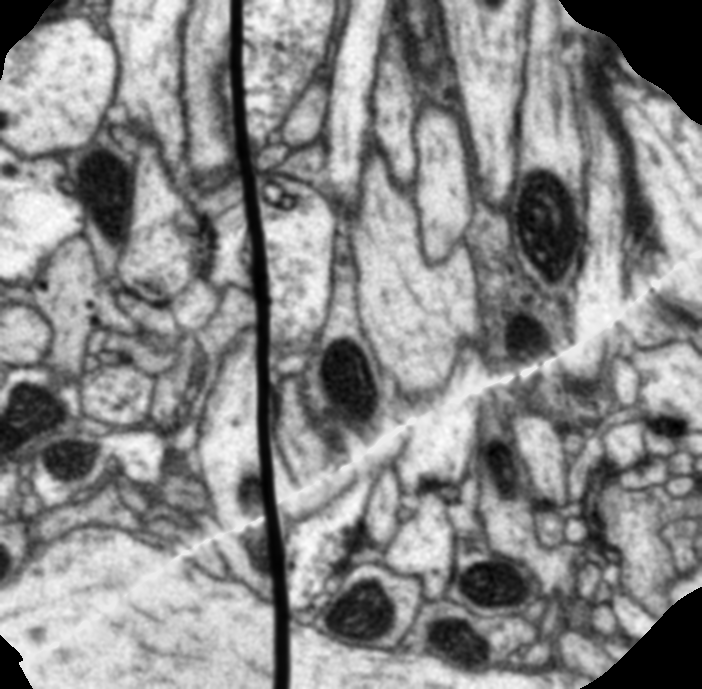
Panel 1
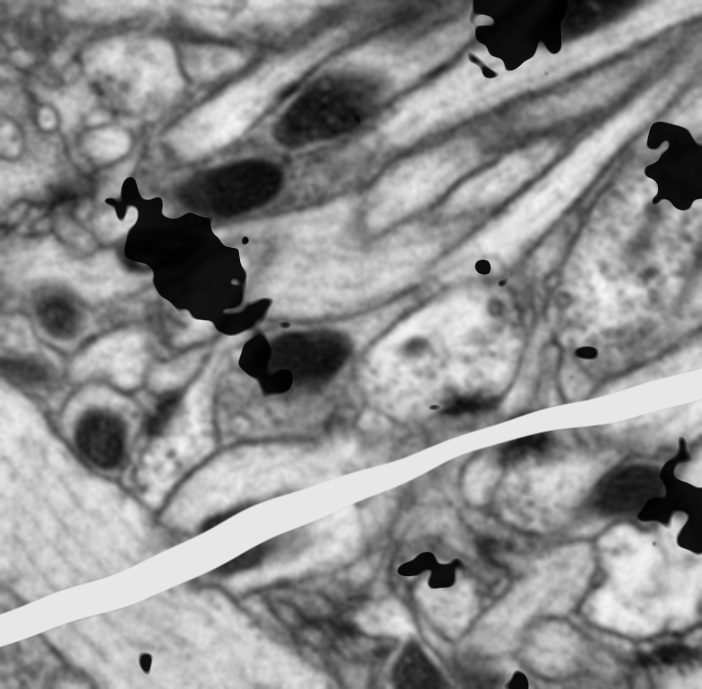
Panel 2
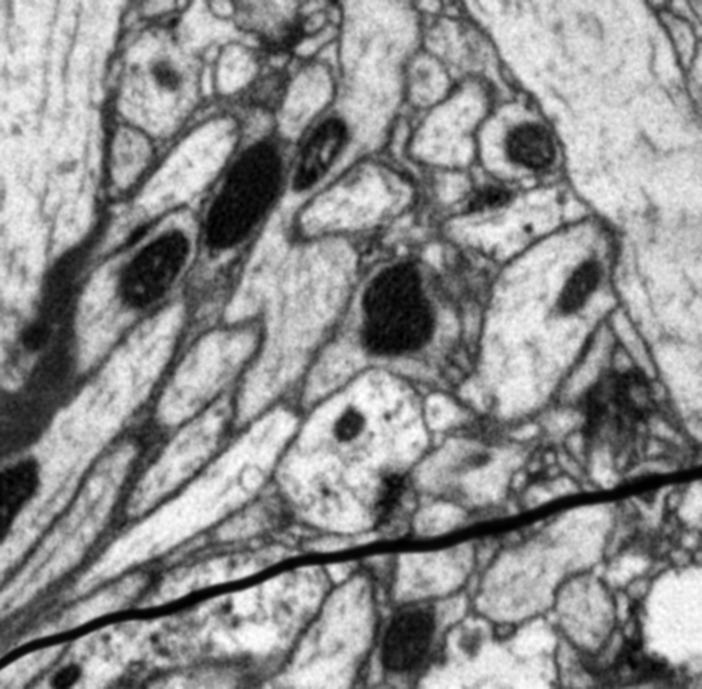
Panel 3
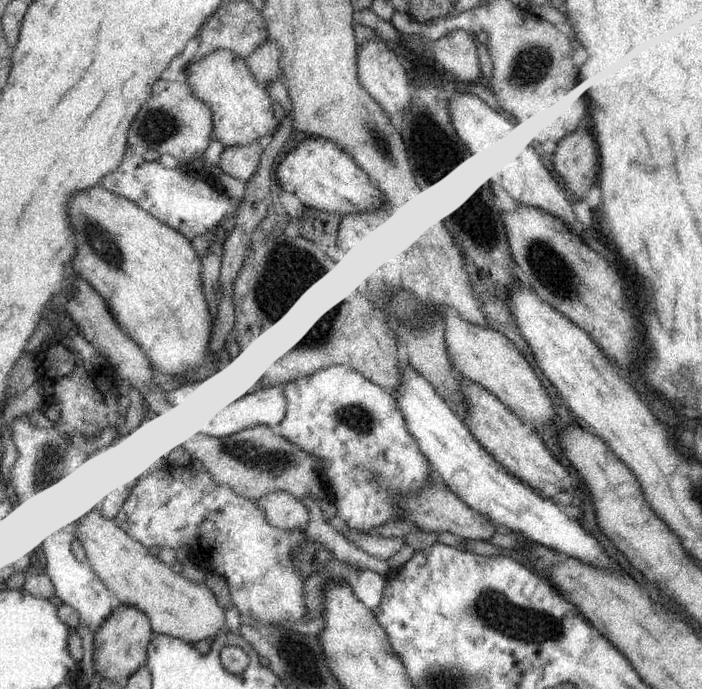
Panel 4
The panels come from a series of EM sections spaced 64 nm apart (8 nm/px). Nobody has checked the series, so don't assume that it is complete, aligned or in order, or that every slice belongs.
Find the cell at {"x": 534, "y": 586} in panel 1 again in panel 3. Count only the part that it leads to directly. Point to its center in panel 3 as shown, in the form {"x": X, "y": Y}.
{"x": 424, "y": 82}

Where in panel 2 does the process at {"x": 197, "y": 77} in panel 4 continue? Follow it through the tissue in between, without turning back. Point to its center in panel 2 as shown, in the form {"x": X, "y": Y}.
{"x": 122, "y": 354}

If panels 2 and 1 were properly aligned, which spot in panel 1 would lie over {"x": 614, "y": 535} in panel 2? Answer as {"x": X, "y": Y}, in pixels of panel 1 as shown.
{"x": 74, "y": 218}

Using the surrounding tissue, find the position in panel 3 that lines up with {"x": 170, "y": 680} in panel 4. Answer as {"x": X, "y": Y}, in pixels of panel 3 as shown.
{"x": 537, "y": 662}

